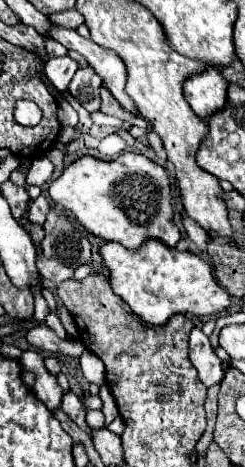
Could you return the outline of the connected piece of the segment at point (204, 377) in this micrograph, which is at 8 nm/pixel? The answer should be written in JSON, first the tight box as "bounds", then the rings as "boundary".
{"bounds":[190,327,224,387],"boundary":[[[194,327],[190,333],[190,361],[196,367],[198,377],[206,387],[222,381],[224,377],[222,361],[214,353],[208,337],[202,333],[200,327]]]}

